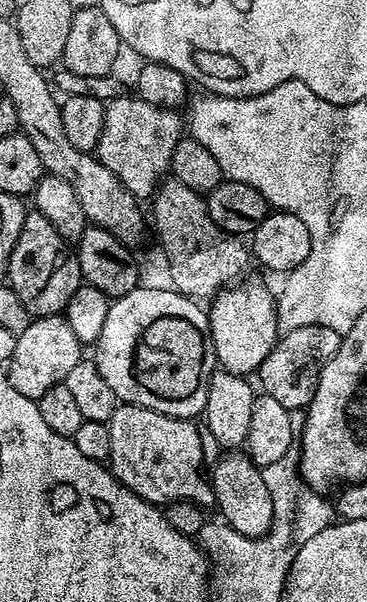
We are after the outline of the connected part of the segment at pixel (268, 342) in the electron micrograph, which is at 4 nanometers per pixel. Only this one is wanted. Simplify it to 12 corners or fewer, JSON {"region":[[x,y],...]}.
{"region":[[259,279],[220,291],[207,311],[218,366],[258,372],[281,334]]}

